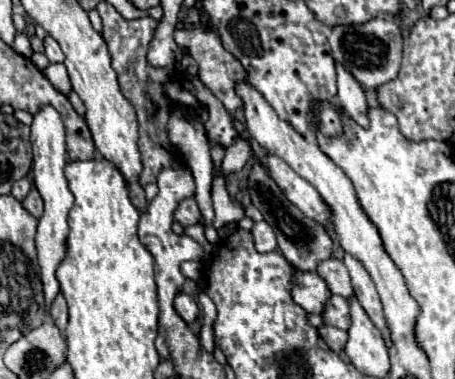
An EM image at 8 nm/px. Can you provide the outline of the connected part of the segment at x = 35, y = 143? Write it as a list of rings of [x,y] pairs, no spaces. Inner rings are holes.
[[[42,106],[34,114],[32,122],[32,152],[34,152],[34,184],[44,200],[44,214],[38,220],[38,234],[36,234],[36,248],[38,248],[38,262],[42,268],[42,284],[44,284],[44,296],[46,304],[50,306],[50,300],[60,292],[58,280],[54,276],[58,264],[66,256],[66,236],[68,236],[68,210],[74,204],[74,196],[68,188],[66,176],[64,176],[64,166],[66,166],[66,140],[64,140],[64,124],[56,108],[52,106]]]

